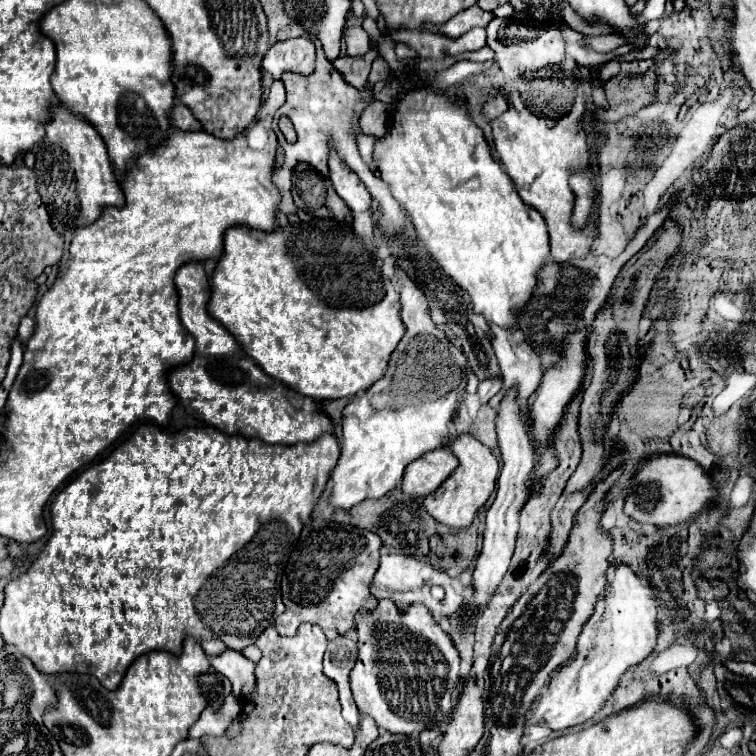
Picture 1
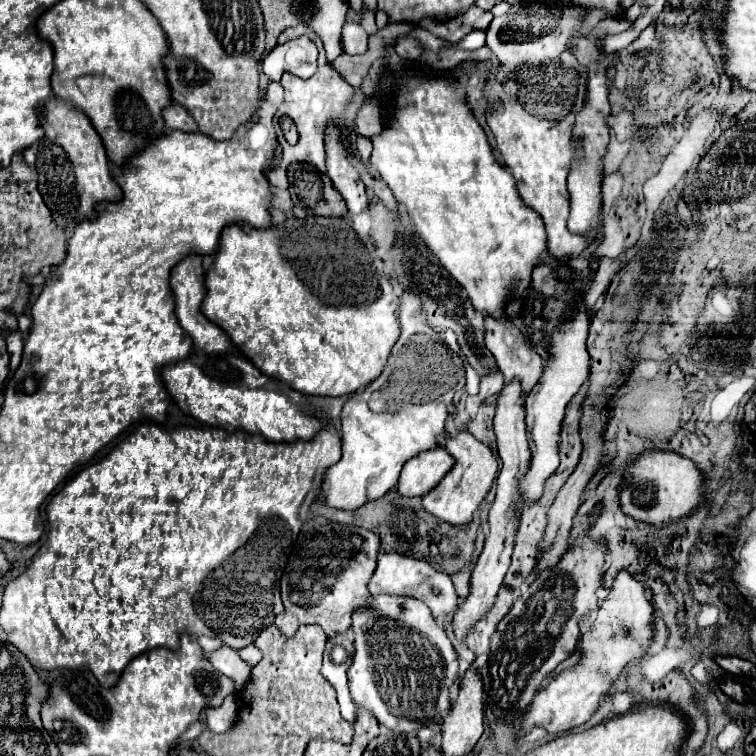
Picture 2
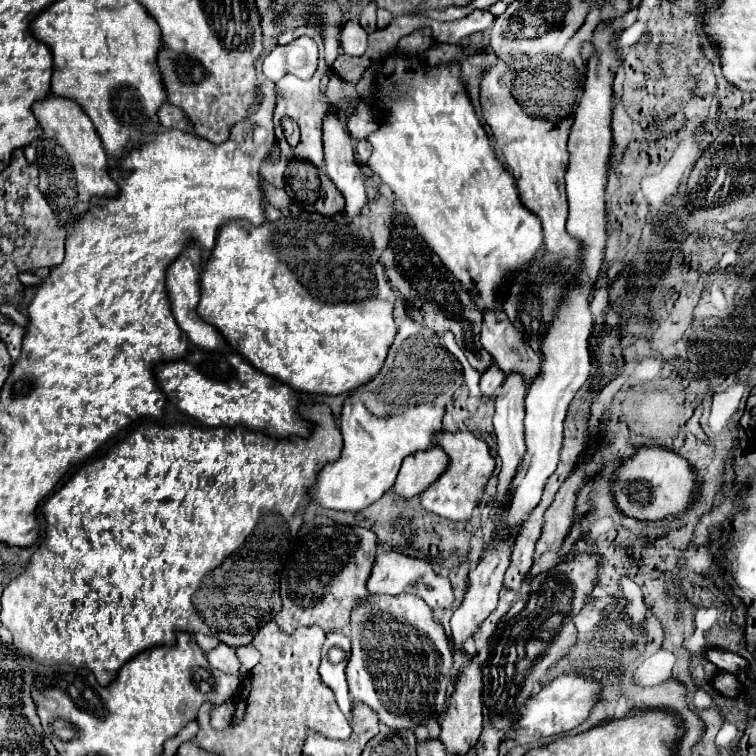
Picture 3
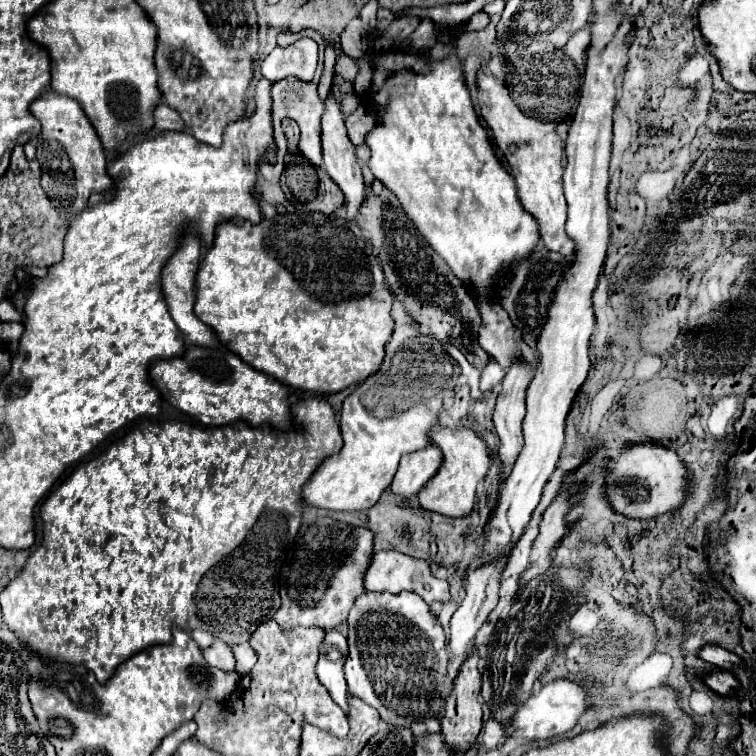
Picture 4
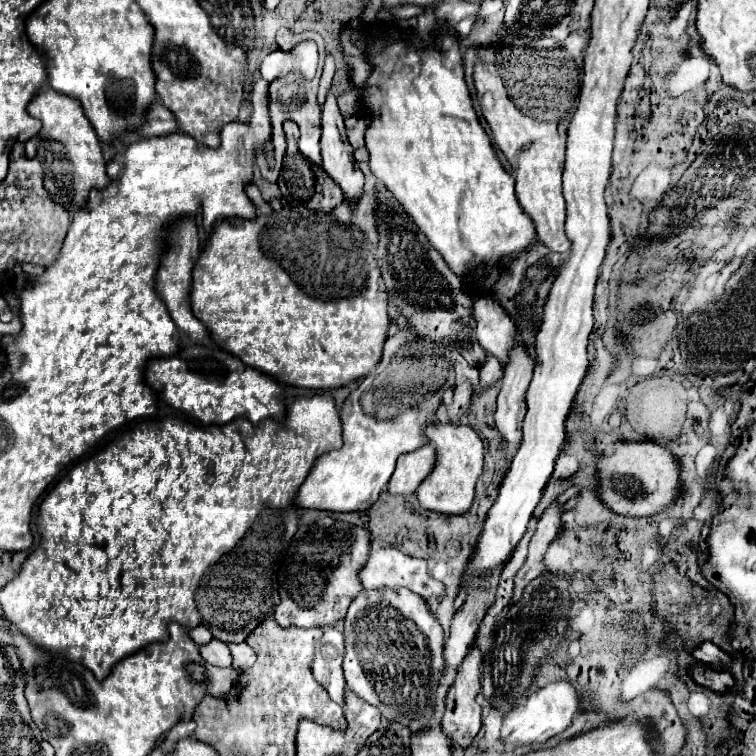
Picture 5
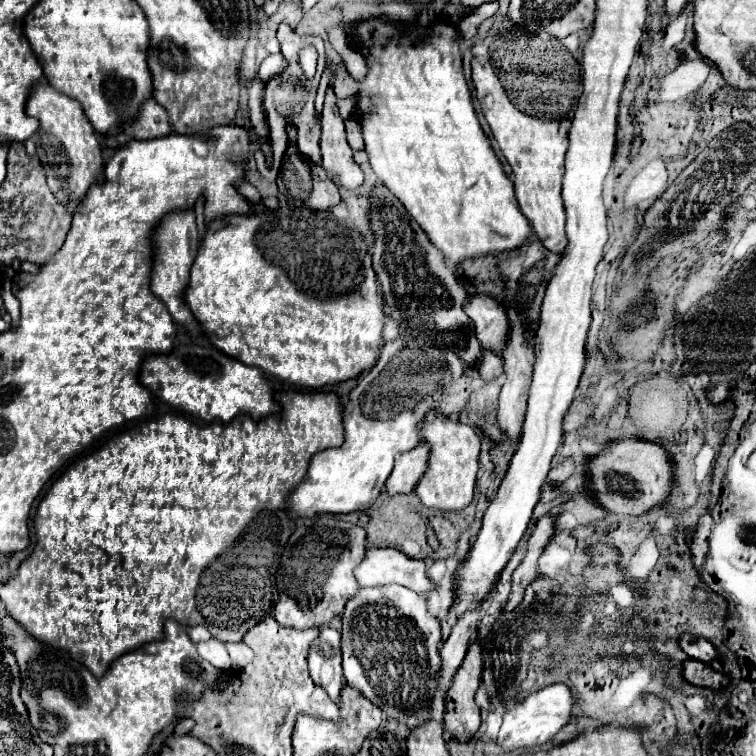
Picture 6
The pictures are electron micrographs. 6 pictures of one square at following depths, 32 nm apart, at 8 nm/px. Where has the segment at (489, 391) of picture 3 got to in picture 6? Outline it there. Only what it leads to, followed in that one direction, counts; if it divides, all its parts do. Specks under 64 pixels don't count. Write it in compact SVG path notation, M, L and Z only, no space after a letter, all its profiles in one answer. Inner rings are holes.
M484 350L484 356L482 356L480 364L478 364L478 374L480 374L480 378L484 382L492 382L492 380L500 378L500 374L502 374L502 358Z

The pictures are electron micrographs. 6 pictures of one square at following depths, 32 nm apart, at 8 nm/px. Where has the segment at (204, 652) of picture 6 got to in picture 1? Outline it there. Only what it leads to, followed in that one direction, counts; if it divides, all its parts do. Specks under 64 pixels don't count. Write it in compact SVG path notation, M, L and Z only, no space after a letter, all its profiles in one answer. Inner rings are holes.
M226 650L224 654L210 660L212 666L232 682L236 698L244 700L252 694L252 690L256 688L256 676L254 676L256 664L252 660L248 660L242 652L236 650Z

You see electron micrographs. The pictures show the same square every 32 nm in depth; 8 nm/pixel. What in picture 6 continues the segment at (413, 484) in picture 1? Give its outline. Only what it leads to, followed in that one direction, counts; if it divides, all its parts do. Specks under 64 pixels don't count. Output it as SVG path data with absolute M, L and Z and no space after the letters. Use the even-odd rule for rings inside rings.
M420 444L410 452L404 452L396 458L396 466L386 480L386 490L390 496L394 494L410 494L416 490L420 476L428 470L428 444Z

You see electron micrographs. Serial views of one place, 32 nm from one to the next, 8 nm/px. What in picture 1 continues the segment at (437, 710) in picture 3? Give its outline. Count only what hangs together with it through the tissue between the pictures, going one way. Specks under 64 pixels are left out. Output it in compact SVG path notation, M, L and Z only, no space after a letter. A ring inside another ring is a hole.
M378 600L378 608L356 616L358 632L358 662L350 672L352 678L352 696L360 714L368 712L378 728L388 730L390 734L402 736L420 736L426 728L436 728L446 722L446 716L452 712L452 690L462 686L460 678L460 656L454 648L452 638L440 628L438 622L428 614L422 604L412 604L406 612L400 612L394 600Z

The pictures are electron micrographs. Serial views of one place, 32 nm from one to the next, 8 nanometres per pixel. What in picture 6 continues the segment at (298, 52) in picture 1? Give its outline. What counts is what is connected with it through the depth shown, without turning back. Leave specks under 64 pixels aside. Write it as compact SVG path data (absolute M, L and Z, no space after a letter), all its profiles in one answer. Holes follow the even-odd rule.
M312 44L302 46L300 48L300 56L298 56L298 64L302 68L302 72L308 76L308 80L316 74L316 60L318 60L318 52ZM270 54L264 58L264 62L258 68L258 76L268 82L272 80L272 76L280 76L280 72L284 72L284 68L288 68L288 60L284 60L284 54Z

